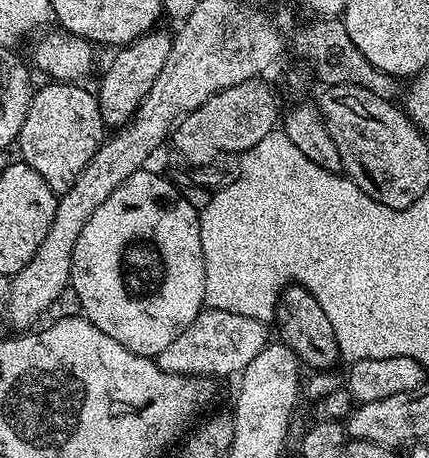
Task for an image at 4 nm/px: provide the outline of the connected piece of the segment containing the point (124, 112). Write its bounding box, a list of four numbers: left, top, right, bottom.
[97,29,172,129]

